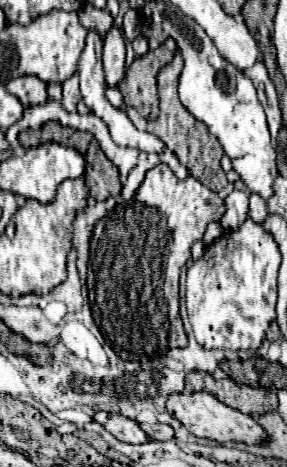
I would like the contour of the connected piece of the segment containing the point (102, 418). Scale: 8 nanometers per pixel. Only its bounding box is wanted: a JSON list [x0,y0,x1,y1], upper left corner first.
[93,411,149,443]

